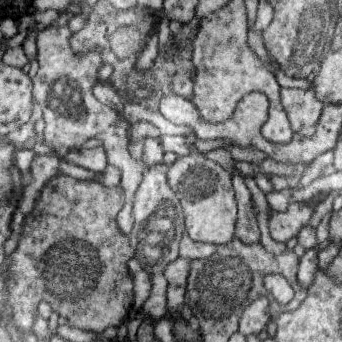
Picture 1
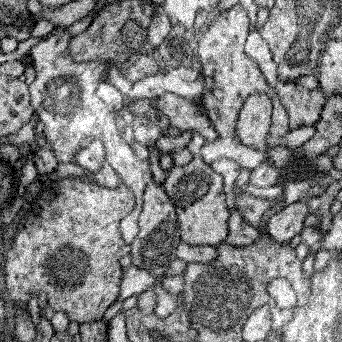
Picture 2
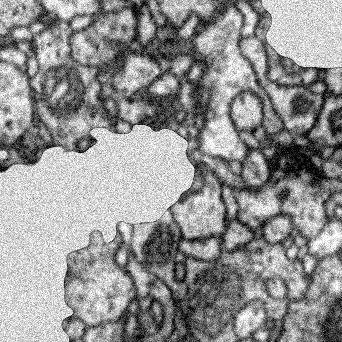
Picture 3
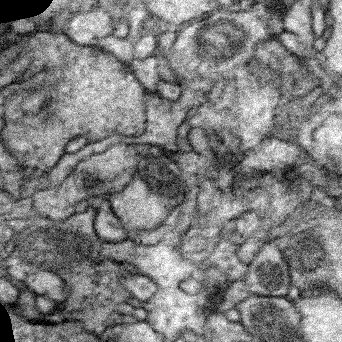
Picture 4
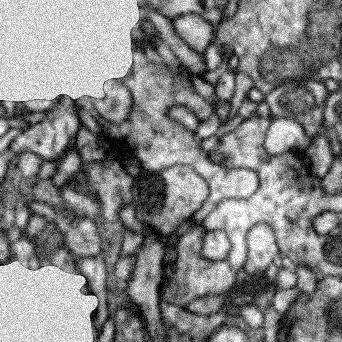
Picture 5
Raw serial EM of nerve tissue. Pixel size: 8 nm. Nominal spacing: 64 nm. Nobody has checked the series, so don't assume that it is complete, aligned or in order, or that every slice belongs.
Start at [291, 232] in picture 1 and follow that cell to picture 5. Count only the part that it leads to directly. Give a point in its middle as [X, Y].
[261, 241]

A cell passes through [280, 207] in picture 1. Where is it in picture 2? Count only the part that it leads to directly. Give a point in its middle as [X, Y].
[275, 194]

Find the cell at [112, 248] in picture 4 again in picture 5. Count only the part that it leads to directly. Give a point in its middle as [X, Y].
[195, 279]

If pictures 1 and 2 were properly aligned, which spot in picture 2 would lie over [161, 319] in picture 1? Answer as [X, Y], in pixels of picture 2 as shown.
[149, 313]

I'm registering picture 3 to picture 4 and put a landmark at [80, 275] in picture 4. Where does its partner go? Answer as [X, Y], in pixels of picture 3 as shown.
[244, 288]

